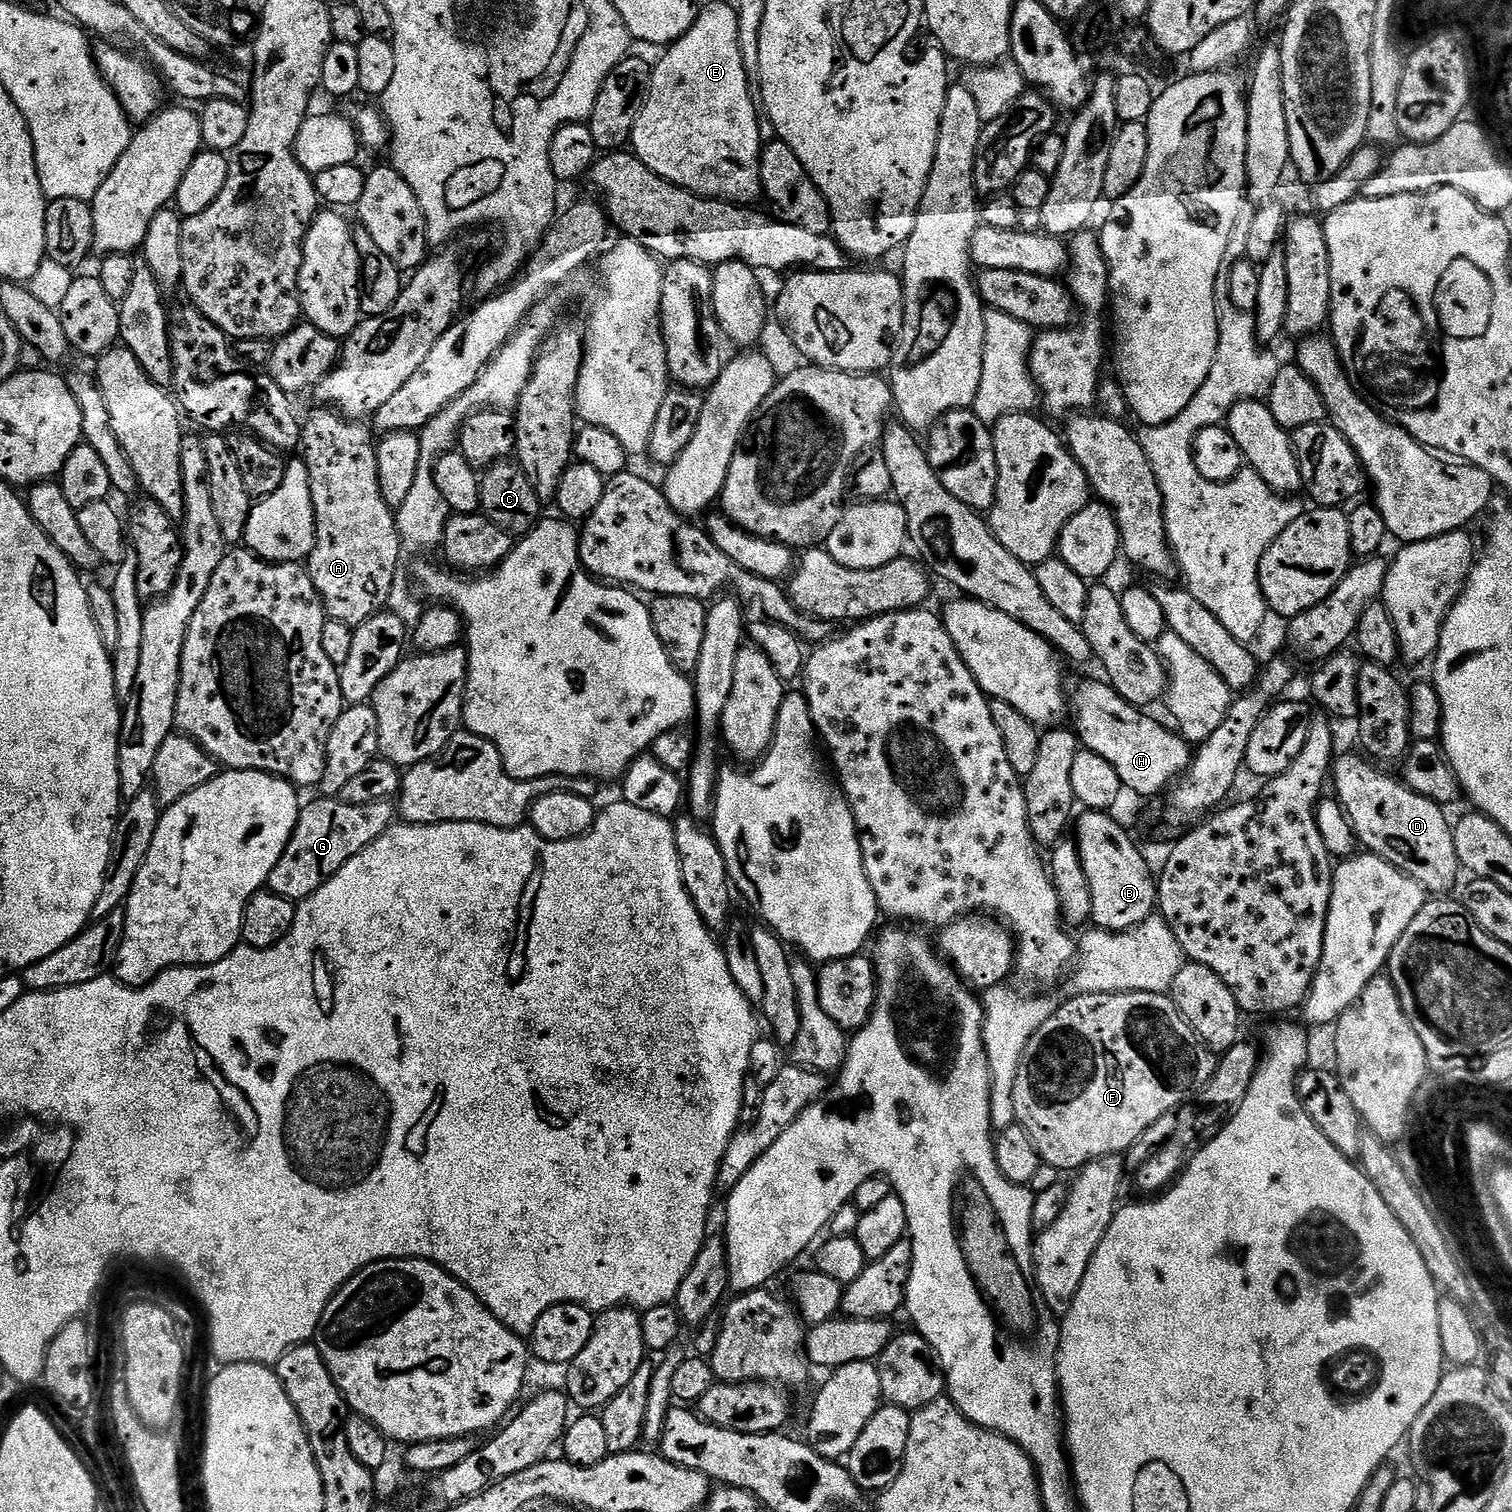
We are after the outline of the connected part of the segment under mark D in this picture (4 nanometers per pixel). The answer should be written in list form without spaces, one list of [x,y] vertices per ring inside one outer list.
[[[1337,755],[1330,773],[1331,783],[1336,783],[1335,799],[1344,807],[1357,841],[1363,847],[1365,844],[1371,855],[1381,856],[1414,878],[1414,882],[1423,886],[1425,893],[1451,893],[1448,891],[1462,876],[1462,869],[1458,850],[1454,850],[1453,825],[1450,820],[1448,824],[1444,817],[1445,809],[1430,798],[1411,792],[1407,784],[1397,777],[1396,781],[1384,772],[1376,772],[1377,765],[1372,762],[1364,764],[1365,757],[1360,756]]]

